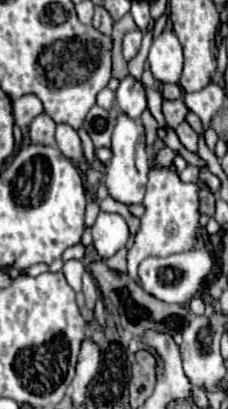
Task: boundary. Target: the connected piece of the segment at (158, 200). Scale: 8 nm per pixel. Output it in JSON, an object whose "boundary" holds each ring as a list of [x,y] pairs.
{"boundary":[[[176,166],[168,168],[150,168],[148,172],[148,186],[144,196],[146,212],[140,218],[140,228],[134,236],[134,242],[128,250],[128,274],[134,282],[140,284],[138,278],[138,264],[148,256],[166,258],[172,254],[180,254],[184,250],[192,250],[198,242],[198,186],[182,182],[178,178]]]}

